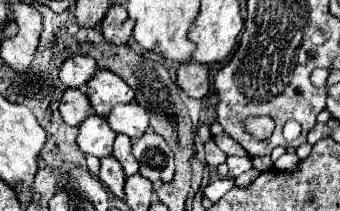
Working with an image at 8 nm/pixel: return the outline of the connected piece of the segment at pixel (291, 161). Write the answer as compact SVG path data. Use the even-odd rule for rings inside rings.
M285 153L275 161L277 171L297 171L297 167L299 167L299 157L295 153Z

